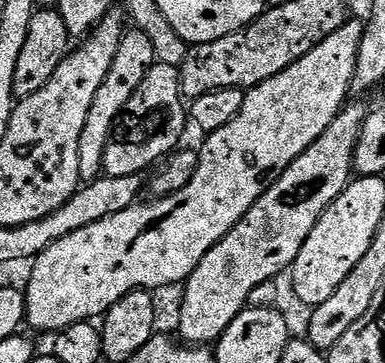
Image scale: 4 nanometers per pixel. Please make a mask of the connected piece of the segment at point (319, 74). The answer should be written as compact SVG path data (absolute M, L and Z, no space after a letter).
M350 19L341 29L334 31L334 35L318 43L314 51L302 55L298 63L247 90L239 115L226 123L226 127L203 138L204 146L198 149L200 162L194 171L194 179L190 179L182 191L149 200L149 205L132 204L128 209L102 218L100 222L90 223L46 247L30 265L32 278L26 284L24 295L27 328L55 335L79 321L103 318L108 309L114 307L122 295L130 295L130 291L157 291L167 285L179 286L187 281L194 267L198 267L205 255L243 219L246 211L254 207L257 199L289 169L294 159L305 153L310 143L314 143L314 139L318 139L318 135L334 123L352 93L358 47L363 34L364 25Z

